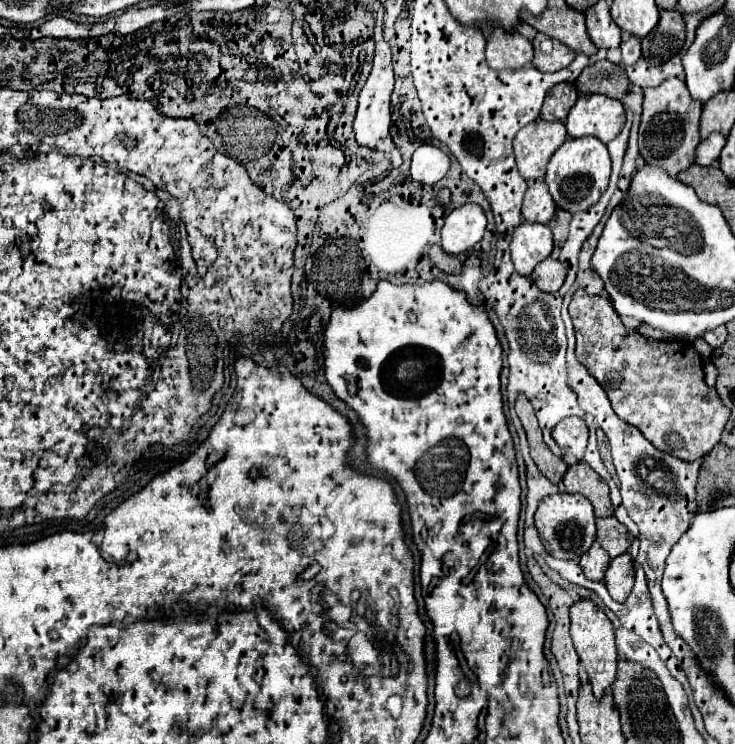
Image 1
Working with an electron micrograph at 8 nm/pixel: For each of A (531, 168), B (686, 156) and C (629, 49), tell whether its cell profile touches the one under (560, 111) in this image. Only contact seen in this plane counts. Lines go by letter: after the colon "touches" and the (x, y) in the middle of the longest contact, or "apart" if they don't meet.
A: touches (551, 121)
B: apart
C: apart

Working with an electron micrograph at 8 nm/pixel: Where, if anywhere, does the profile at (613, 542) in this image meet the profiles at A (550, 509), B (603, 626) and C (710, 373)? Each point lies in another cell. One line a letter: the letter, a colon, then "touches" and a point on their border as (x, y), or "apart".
A: touches (595, 529)
B: apart
C: apart

